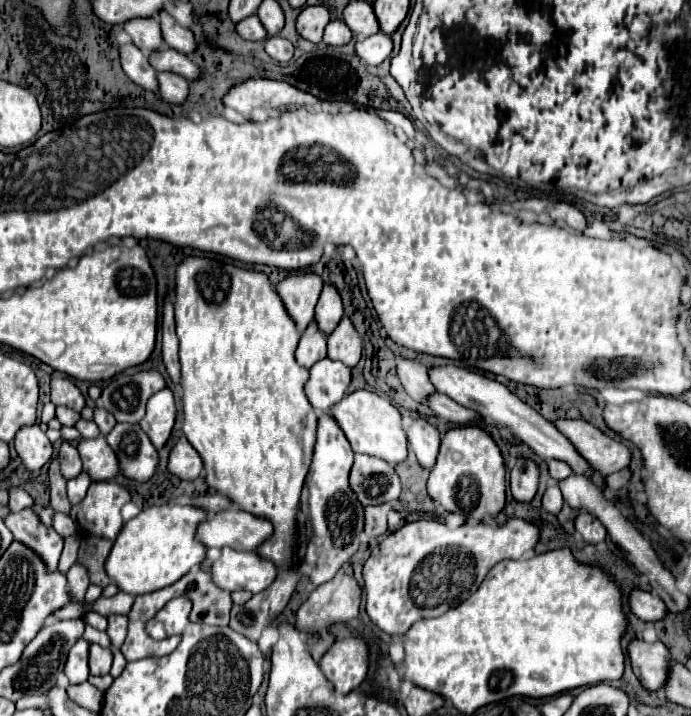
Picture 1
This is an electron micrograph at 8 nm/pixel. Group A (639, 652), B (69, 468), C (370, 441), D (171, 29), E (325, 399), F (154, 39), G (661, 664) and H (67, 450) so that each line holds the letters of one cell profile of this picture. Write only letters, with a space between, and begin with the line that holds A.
A G
B H
C
D
E
F

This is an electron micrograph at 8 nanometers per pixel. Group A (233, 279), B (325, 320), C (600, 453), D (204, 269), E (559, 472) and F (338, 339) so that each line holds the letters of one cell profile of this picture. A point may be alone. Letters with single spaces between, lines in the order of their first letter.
A D
B
C
E
F

